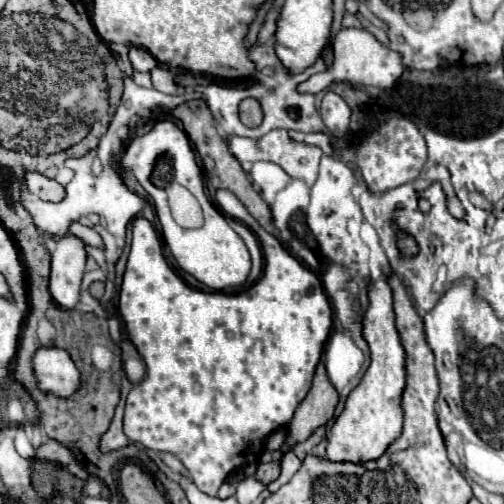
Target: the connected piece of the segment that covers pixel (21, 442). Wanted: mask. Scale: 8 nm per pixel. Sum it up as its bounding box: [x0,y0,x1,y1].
[16,427,34,459]

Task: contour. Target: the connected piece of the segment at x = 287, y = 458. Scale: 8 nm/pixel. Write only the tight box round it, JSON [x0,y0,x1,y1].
[268,453,300,493]

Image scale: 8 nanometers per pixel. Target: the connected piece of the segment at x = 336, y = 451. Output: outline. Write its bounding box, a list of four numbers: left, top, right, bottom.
[326,275,406,463]

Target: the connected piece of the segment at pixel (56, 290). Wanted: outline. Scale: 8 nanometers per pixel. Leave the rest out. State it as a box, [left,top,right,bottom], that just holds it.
[50,233,86,309]

